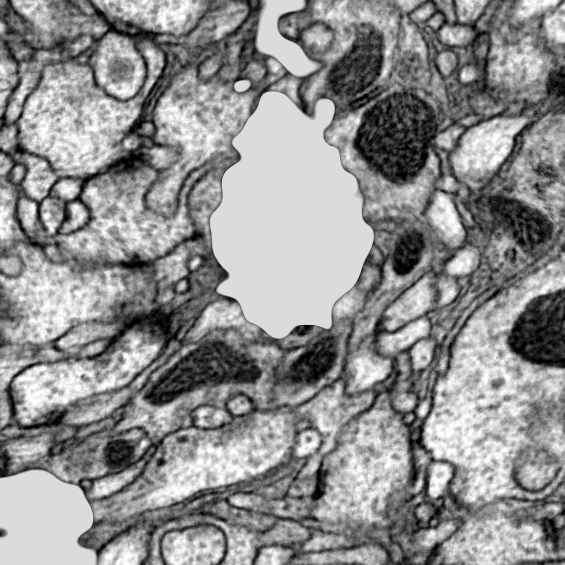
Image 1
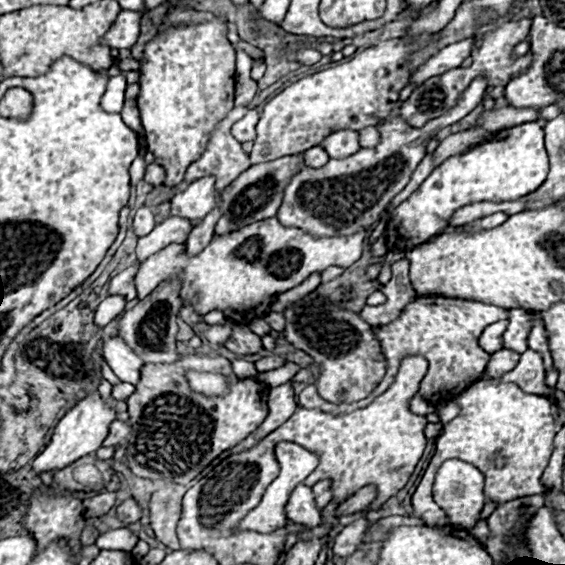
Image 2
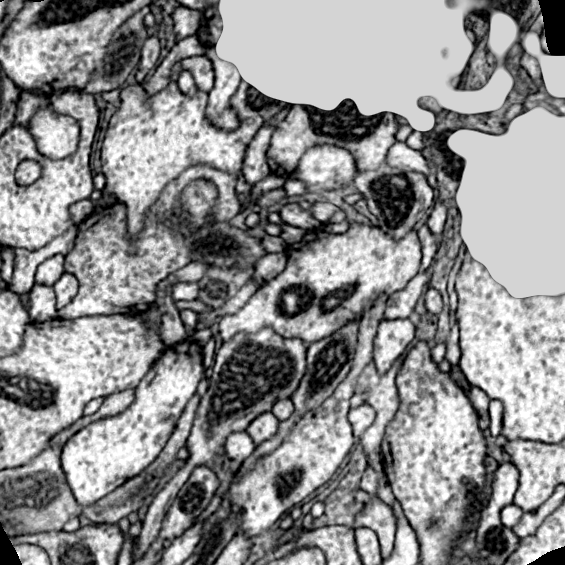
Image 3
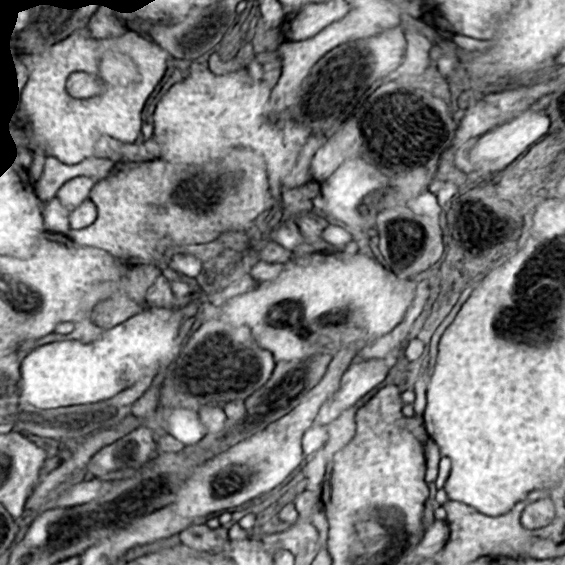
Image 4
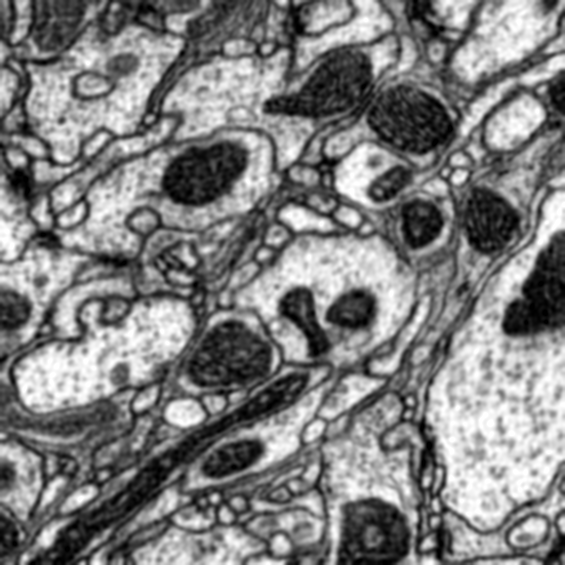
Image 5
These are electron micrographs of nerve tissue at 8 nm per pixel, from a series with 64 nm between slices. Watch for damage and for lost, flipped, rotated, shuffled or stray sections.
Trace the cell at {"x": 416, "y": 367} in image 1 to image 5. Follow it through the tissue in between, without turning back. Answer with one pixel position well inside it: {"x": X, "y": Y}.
{"x": 421, "y": 354}

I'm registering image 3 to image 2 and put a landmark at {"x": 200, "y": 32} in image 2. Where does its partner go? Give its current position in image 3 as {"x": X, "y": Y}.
{"x": 432, "y": 500}

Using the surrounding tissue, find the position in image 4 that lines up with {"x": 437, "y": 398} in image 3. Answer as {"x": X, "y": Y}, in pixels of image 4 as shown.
{"x": 392, "y": 439}

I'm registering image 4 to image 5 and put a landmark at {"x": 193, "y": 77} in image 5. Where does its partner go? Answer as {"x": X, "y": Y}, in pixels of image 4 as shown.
{"x": 183, "y": 92}

